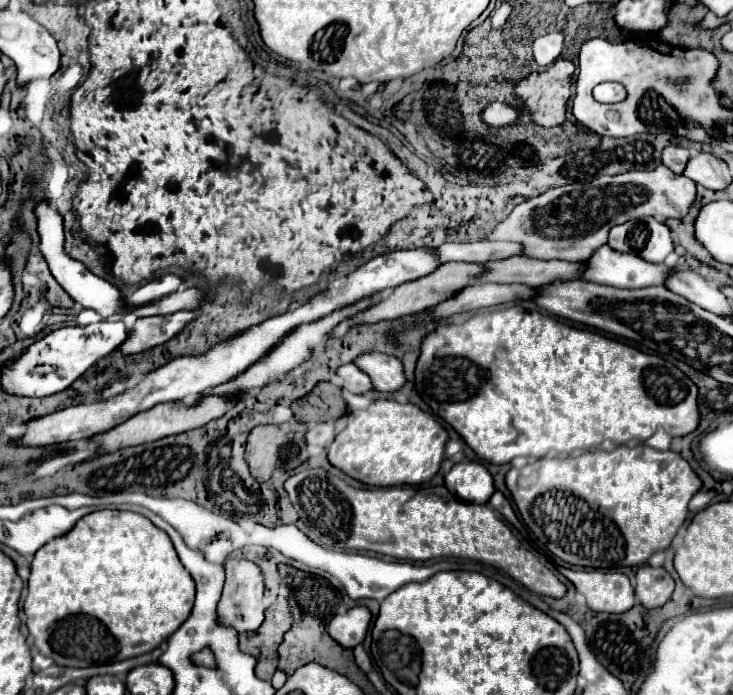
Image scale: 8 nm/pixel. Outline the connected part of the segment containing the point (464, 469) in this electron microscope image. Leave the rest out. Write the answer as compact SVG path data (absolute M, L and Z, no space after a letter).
M457 463L445 475L445 487L469 503L487 503L493 495L493 477L481 463Z

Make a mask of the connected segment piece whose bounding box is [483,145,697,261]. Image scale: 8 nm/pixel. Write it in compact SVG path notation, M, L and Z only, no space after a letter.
M665 147L663 163L653 171L627 171L613 177L595 177L591 181L575 181L571 185L555 187L519 203L507 219L485 235L485 241L513 241L523 247L523 253L533 259L563 259L583 261L607 243L609 229L637 217L683 219L695 201L697 185L681 173L689 161L685 147Z

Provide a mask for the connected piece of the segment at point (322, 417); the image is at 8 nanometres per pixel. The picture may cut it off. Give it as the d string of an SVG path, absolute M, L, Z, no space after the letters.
M319 383L311 395L293 403L293 413L297 421L311 423L311 421L329 421L339 419L345 415L347 405L341 395L341 387L333 383Z

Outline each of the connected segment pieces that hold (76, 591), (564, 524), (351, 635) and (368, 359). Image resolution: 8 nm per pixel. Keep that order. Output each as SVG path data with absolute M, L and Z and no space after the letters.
M105 509L85 515L67 535L45 543L35 553L23 611L39 653L65 667L93 667L157 649L187 621L193 599L195 581L181 565L169 535L139 513Z
M621 445L613 451L587 451L567 459L543 457L523 469L511 469L505 483L521 519L553 555L571 565L595 569L645 565L655 551L667 549L687 519L691 497L701 489L701 479L681 455L647 445Z
M359 605L345 613L335 615L327 625L327 633L343 647L355 647L365 639L369 623L371 623L371 611Z
M367 353L361 355L355 365L361 371L367 371L377 391L397 391L407 383L403 363L397 357L385 353Z

